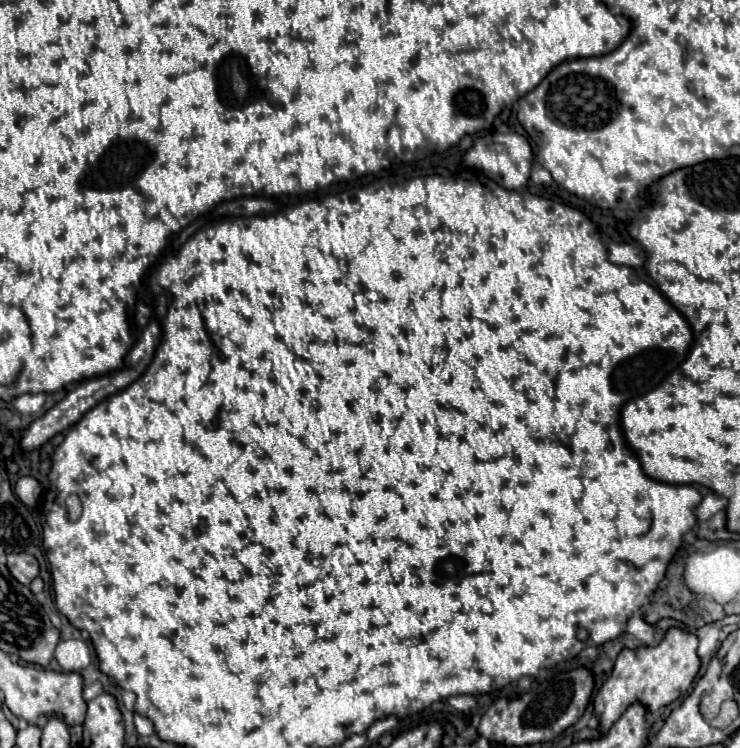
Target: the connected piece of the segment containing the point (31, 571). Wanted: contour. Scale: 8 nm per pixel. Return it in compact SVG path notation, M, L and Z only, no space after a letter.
M26 552L8 554L8 570L24 586L28 586L38 576L38 572L40 572L36 558L26 554Z

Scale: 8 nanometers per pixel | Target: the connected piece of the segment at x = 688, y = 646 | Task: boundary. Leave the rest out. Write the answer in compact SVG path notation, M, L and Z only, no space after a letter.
M670 628L662 642L656 646L642 646L634 650L624 648L618 654L610 678L602 684L594 700L594 710L602 716L602 730L606 732L626 712L626 708L632 702L642 702L650 712L656 712L658 708L672 704L692 688L698 670L698 636L682 628Z

